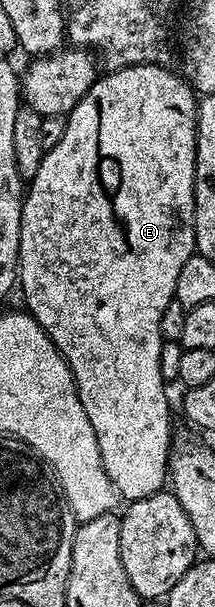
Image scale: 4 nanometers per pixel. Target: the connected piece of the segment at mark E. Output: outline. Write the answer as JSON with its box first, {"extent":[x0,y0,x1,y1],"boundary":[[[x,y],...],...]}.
{"extent":[17,63,199,503],"boundary":[[[162,63],[157,65],[129,65],[123,69],[115,69],[107,72],[105,74],[107,77],[99,76],[95,80],[94,86],[84,95],[84,99],[80,99],[80,103],[76,103],[76,107],[66,117],[64,136],[60,138],[60,143],[56,143],[56,147],[52,147],[43,152],[40,171],[36,171],[36,175],[29,178],[28,188],[25,190],[22,199],[17,284],[20,286],[20,289],[22,285],[22,297],[26,300],[26,305],[24,305],[25,312],[34,317],[36,323],[40,323],[40,327],[48,335],[48,339],[52,339],[52,343],[62,352],[62,357],[68,363],[68,367],[72,371],[74,382],[78,388],[80,403],[84,407],[84,415],[88,415],[88,423],[92,423],[92,431],[96,431],[96,443],[100,447],[100,459],[104,463],[104,471],[108,471],[108,479],[112,479],[112,487],[117,491],[119,498],[126,503],[139,501],[140,499],[148,499],[148,495],[163,492],[164,486],[168,481],[167,465],[169,463],[172,428],[170,429],[170,401],[166,398],[165,391],[162,390],[164,388],[164,382],[160,375],[160,347],[163,342],[161,319],[163,318],[164,309],[174,299],[176,279],[180,276],[180,267],[184,267],[184,263],[188,263],[188,259],[195,256],[196,253],[194,243],[194,164],[196,163],[196,131],[198,130],[199,98],[196,96],[195,90],[192,88],[190,82],[186,80],[185,76],[179,75],[177,72],[174,74],[172,70],[166,68],[170,67]]]}

